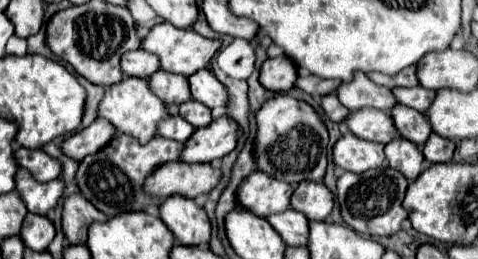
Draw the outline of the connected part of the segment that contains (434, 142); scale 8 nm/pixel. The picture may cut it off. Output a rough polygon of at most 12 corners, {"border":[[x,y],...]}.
{"border":[[432,133],[422,153],[430,163],[450,163],[454,143]]}

